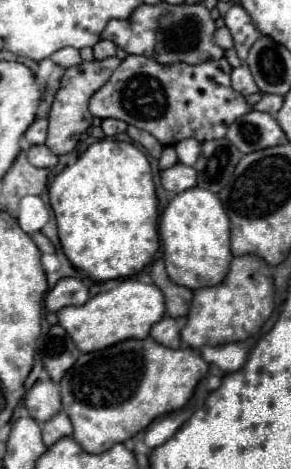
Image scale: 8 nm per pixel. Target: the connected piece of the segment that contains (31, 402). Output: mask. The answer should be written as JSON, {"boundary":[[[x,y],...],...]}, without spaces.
{"boundary":[[[38,381],[24,397],[24,405],[38,423],[44,423],[60,411],[60,387],[54,381]]]}

